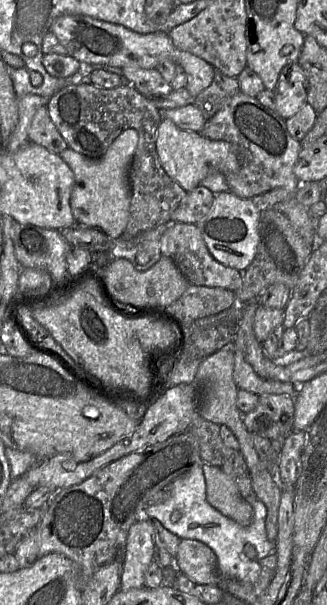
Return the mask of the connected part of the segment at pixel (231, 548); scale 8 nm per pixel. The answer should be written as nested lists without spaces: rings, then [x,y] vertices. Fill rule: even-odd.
[[[201,459],[201,463],[194,464],[187,473],[168,485],[166,488],[169,497],[159,504],[148,506],[144,511],[144,517],[157,519],[162,526],[180,539],[197,540],[207,545],[216,555],[219,574],[246,583],[255,583],[261,572],[260,561],[274,552],[274,544],[266,535],[266,506],[258,499],[252,504],[253,520],[246,527],[222,515],[206,500],[203,463]],[[246,544],[255,547],[257,552],[255,559],[251,560],[245,555],[243,548]]]

